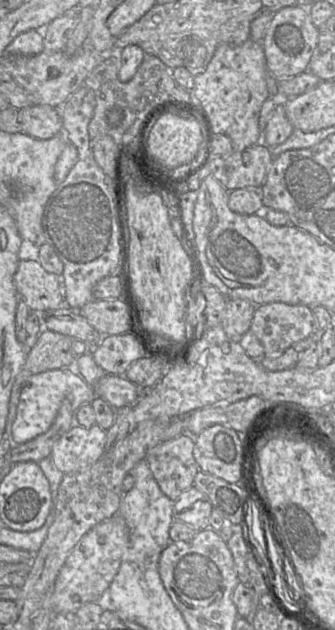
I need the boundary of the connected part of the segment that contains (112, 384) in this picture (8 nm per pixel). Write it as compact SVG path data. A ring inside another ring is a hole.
M106 374L94 385L94 390L114 409L134 405L142 395L142 389L125 375Z

